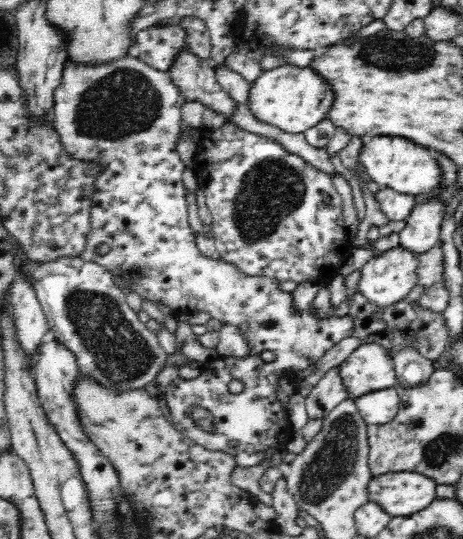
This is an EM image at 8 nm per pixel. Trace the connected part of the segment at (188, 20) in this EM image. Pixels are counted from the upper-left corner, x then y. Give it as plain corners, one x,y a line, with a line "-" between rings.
195,16
176,17
172,20
187,29
188,51
192,52
201,63
208,64
213,43
211,43
211,33
209,33
204,22

